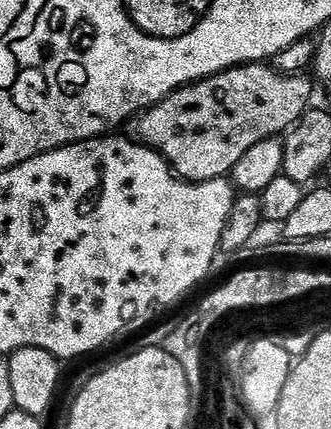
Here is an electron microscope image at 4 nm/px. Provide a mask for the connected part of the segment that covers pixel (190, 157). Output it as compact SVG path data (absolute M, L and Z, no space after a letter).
M249 63L246 67L233 67L229 71L213 75L209 79L201 79L197 83L189 84L188 87L181 87L163 101L159 101L155 106L149 108L148 111L141 112L139 118L136 120L136 123L138 122L138 136L136 135L136 138L144 146L159 152L169 162L170 168L180 178L187 179L190 183L205 183L208 179L220 179L232 172L235 161L239 161L243 157L243 153L247 153L247 149L251 149L251 145L259 145L259 141L263 141L264 139L284 136L289 128L294 127L304 117L305 112L310 110L311 103L309 103L309 98L313 95L314 80L312 78L309 78L310 80L305 78L309 77L306 77L304 74L285 75L281 71L278 71L276 66L266 65L265 63Z

